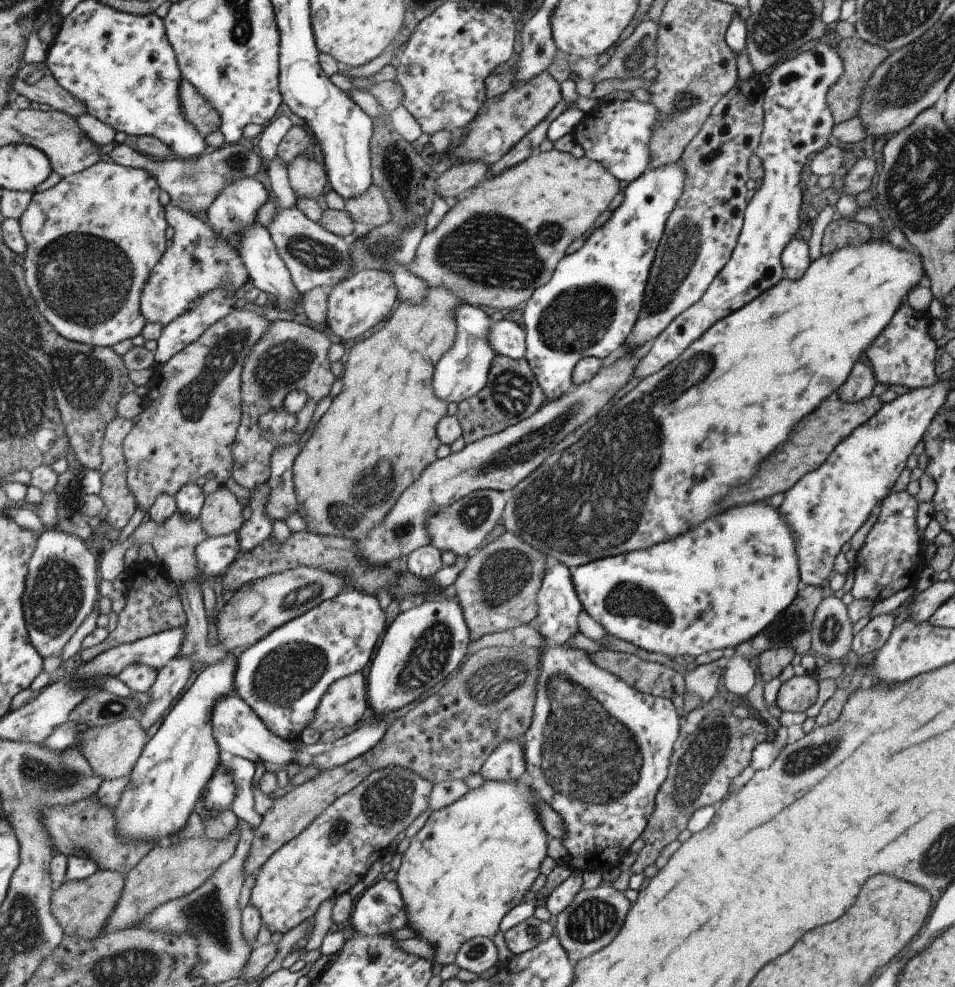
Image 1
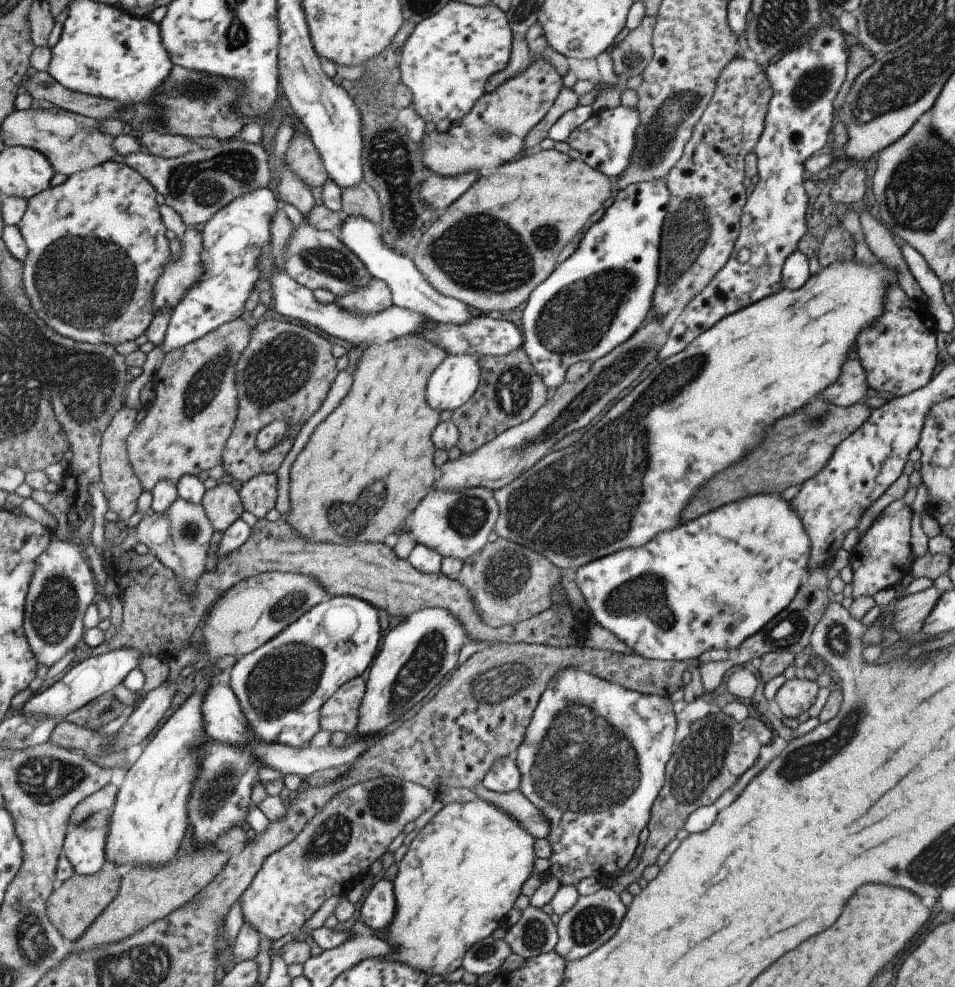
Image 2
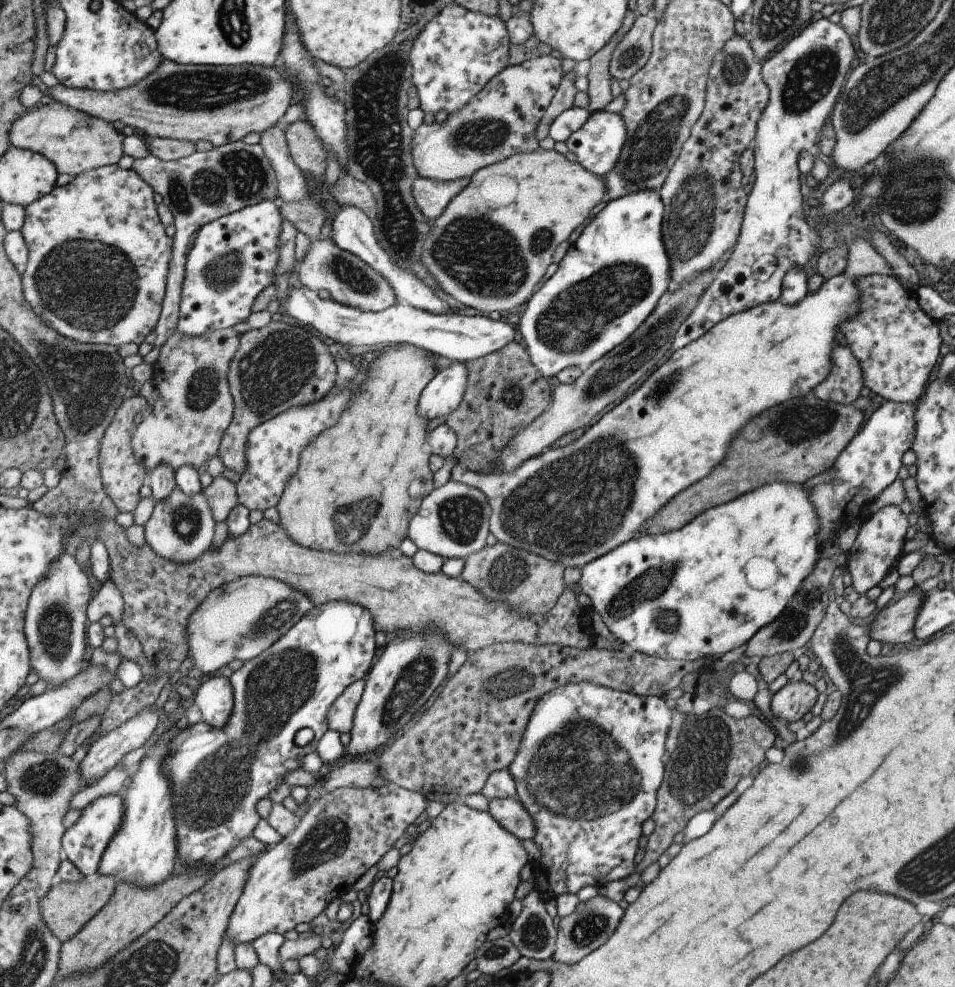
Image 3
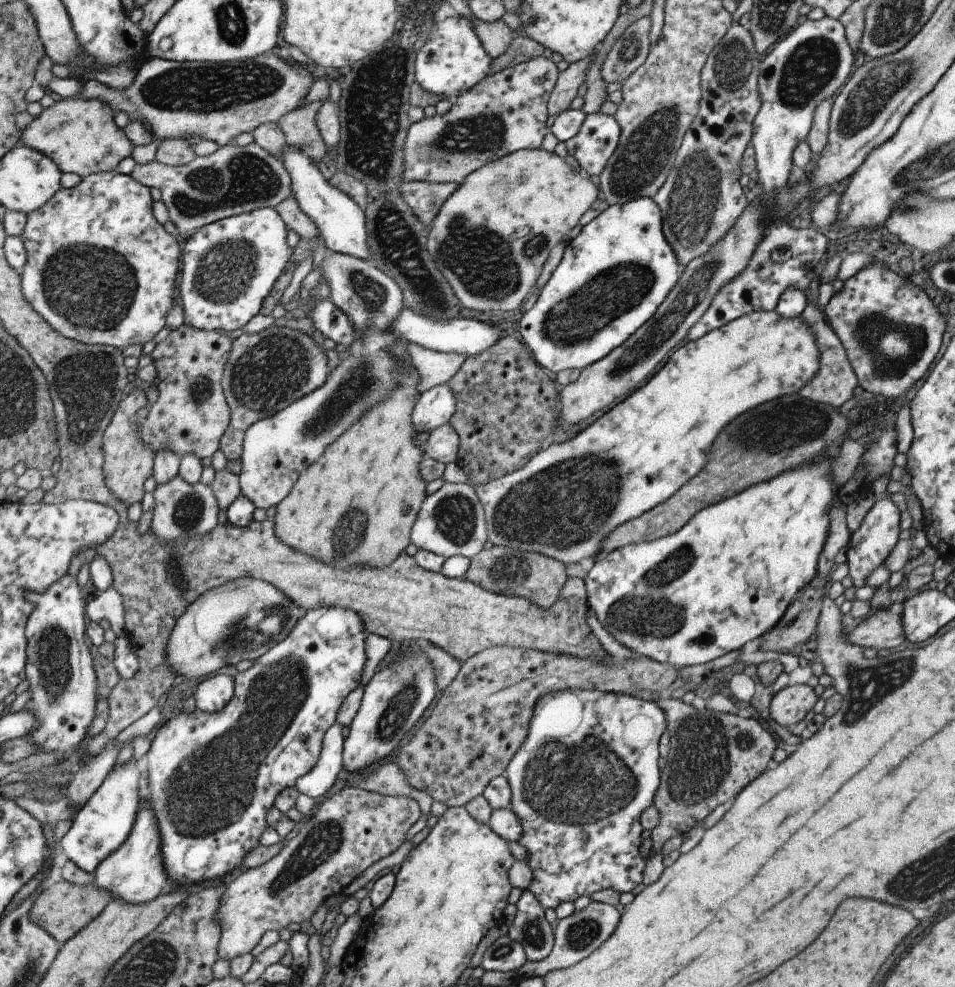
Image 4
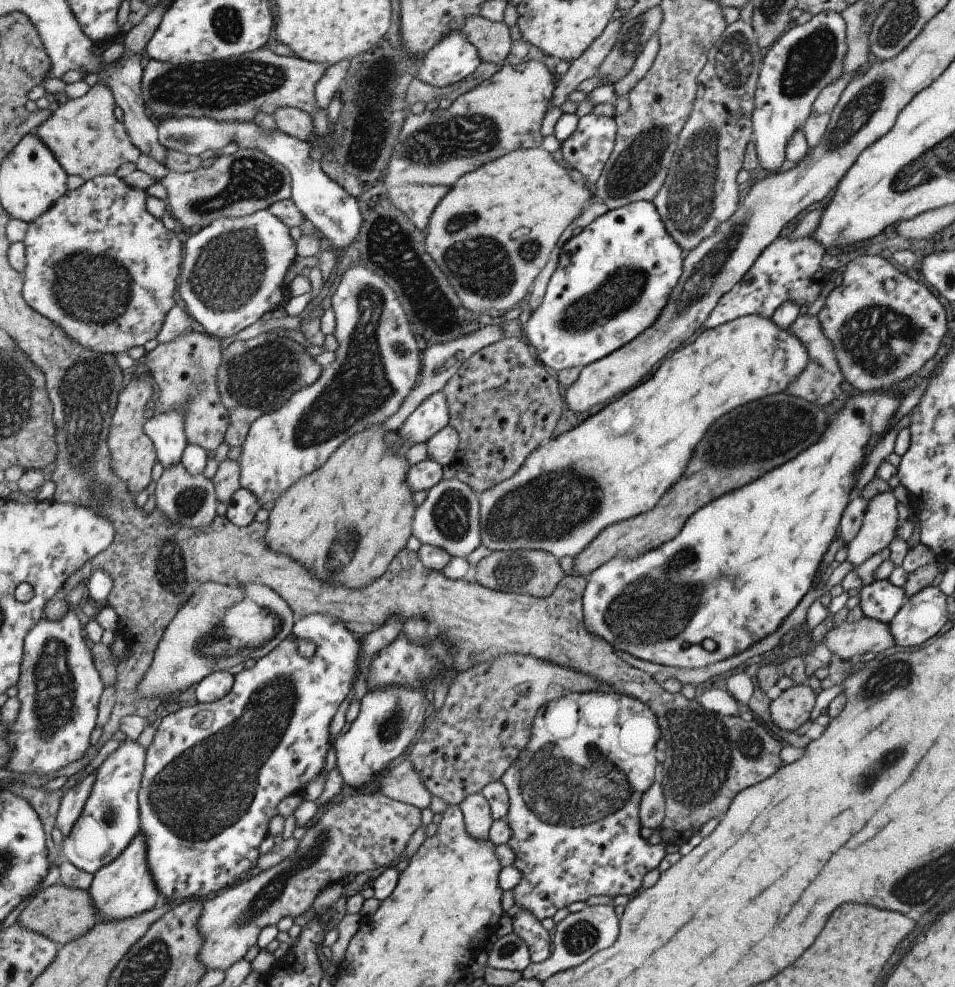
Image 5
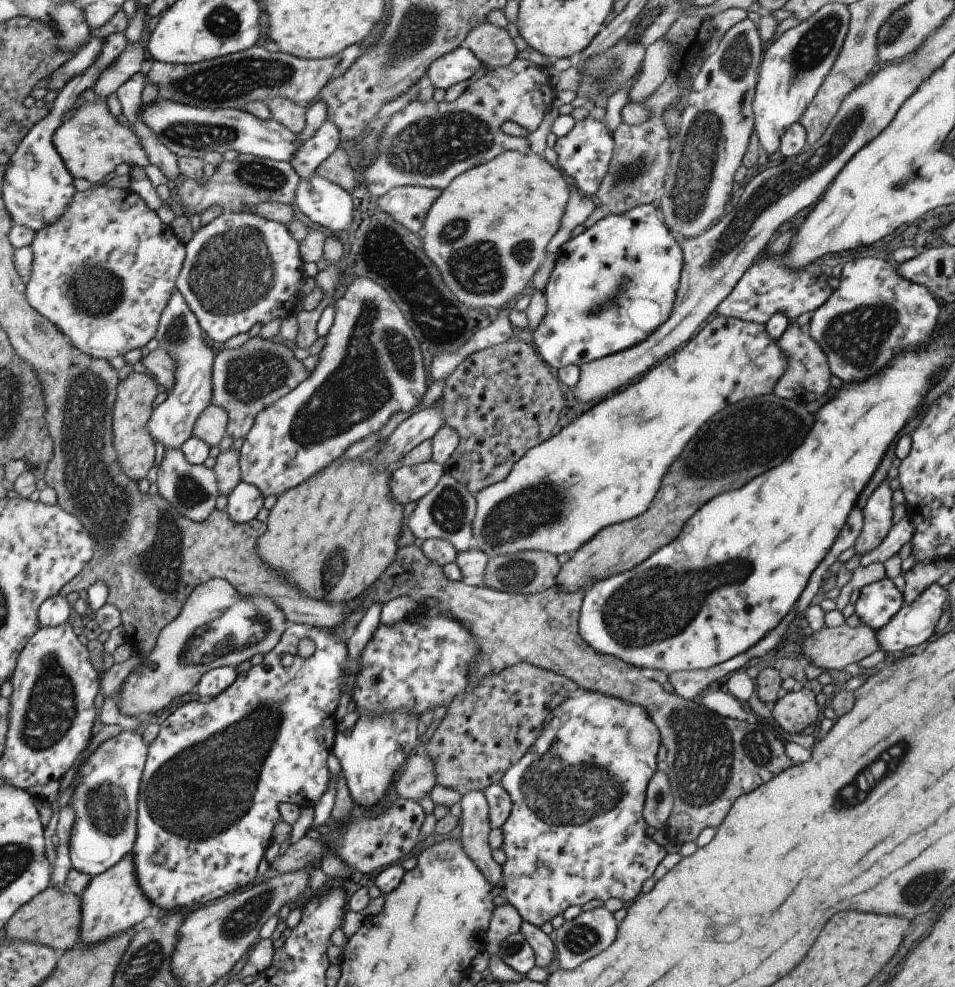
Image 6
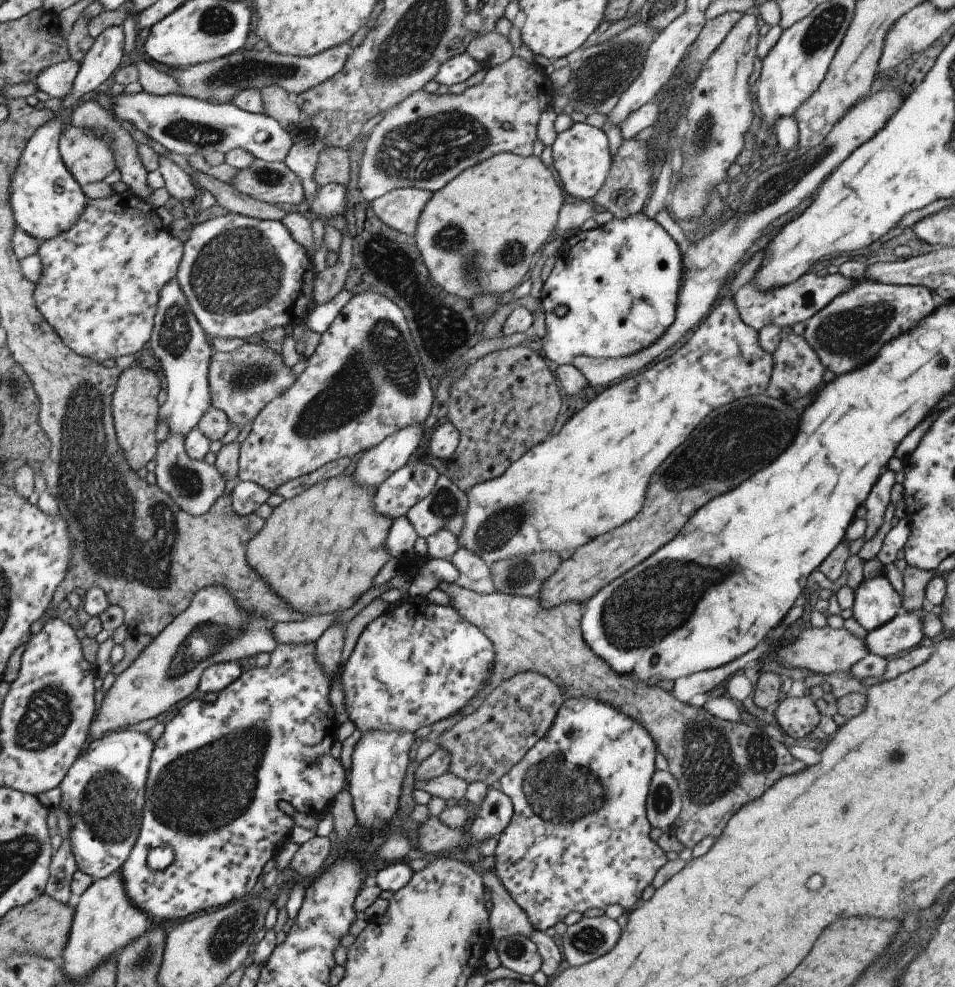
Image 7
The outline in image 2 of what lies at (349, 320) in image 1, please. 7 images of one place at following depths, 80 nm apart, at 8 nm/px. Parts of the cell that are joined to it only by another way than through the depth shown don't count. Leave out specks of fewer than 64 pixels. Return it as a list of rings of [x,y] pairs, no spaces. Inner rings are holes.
[[[372,277],[365,288],[351,290],[349,294],[335,296],[332,302],[339,308],[345,308],[355,314],[377,314],[392,305],[391,292],[381,280]]]

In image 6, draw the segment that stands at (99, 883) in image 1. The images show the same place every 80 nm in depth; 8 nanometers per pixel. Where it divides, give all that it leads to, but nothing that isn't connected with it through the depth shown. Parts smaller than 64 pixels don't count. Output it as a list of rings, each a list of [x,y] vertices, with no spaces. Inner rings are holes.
[[[52,886],[36,894],[30,902],[21,905],[4,926],[1,940],[29,941],[44,944],[57,954],[74,948],[79,942],[80,897],[69,892],[57,892]]]

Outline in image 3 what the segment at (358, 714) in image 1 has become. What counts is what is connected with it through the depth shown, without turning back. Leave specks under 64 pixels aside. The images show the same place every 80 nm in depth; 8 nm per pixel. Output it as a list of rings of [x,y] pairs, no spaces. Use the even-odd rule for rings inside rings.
[[[360,679],[349,684],[329,706],[325,712],[325,722],[329,730],[337,733],[350,732],[353,714],[364,690],[364,680]]]

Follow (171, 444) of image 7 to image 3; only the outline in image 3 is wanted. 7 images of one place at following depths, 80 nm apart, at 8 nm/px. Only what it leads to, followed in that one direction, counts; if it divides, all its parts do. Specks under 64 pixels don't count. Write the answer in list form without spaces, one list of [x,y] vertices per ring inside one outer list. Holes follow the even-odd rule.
[[[176,487],[165,500],[159,500],[157,504],[154,504],[153,513],[143,524],[143,536],[145,536],[145,544],[157,556],[177,564],[187,564],[208,550],[215,523],[202,492],[187,495]]]

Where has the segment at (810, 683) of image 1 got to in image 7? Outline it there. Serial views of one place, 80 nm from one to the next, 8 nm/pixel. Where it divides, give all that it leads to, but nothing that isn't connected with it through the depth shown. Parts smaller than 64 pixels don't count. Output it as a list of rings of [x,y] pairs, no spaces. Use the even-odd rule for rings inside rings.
[[[808,692],[800,698],[785,697],[774,710],[777,724],[791,738],[804,738],[809,732],[817,731],[820,716]]]

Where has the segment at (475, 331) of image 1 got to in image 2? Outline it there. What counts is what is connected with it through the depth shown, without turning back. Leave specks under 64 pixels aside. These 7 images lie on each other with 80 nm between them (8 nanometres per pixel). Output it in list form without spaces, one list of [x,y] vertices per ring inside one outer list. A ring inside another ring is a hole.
[[[344,218],[341,228],[336,232],[338,240],[341,244],[345,244],[351,253],[365,266],[371,277],[381,280],[391,292],[392,305],[408,309],[417,314],[427,314],[433,321],[443,324],[453,324],[453,326],[461,326],[461,324],[469,324],[473,322],[473,318],[467,310],[467,306],[459,300],[451,297],[445,297],[435,292],[425,281],[425,278],[417,272],[411,258],[399,256],[391,250],[387,250],[387,246],[381,244],[380,232],[377,226],[365,220],[365,218]],[[451,354],[431,374],[425,390],[425,402],[433,410],[456,410],[475,394],[481,382],[481,356]]]

